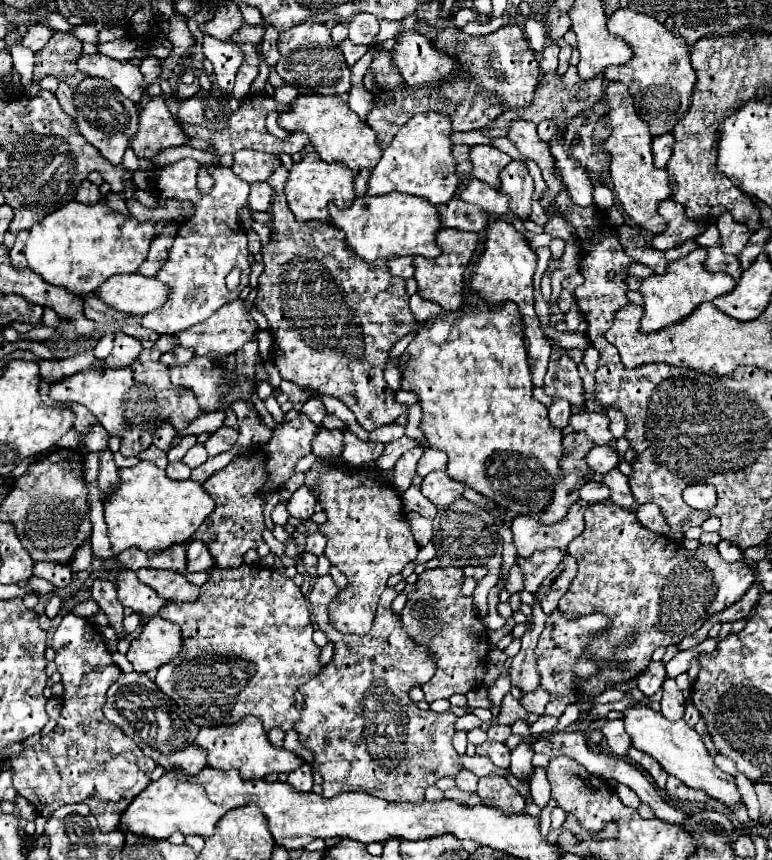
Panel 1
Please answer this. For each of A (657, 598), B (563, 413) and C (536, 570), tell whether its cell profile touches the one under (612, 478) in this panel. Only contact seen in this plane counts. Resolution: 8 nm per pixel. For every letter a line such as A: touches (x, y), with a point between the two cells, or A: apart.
A: touches (620, 505)
B: apart
C: apart

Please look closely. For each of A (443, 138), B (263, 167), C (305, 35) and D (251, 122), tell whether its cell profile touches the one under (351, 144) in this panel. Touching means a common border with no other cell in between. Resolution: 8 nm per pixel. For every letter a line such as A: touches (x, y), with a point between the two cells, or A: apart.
A: touches (372, 171)
B: apart
C: touches (320, 94)
D: touches (302, 132)

